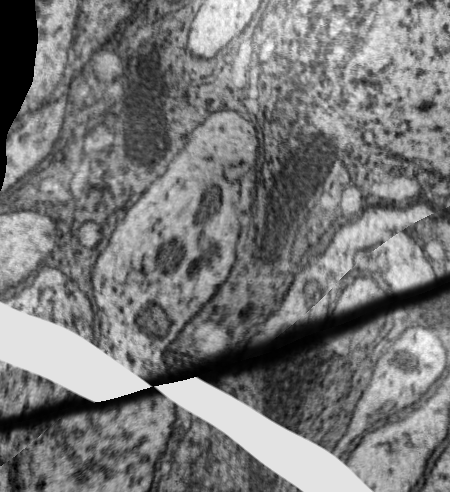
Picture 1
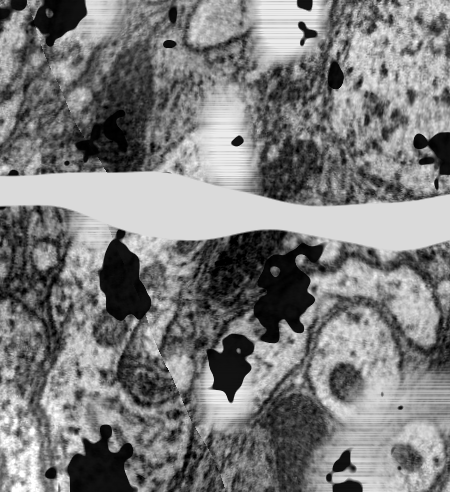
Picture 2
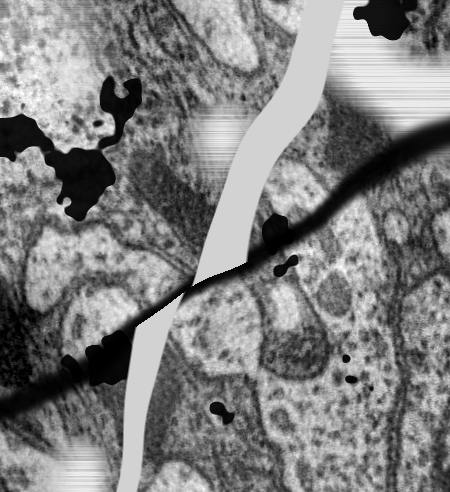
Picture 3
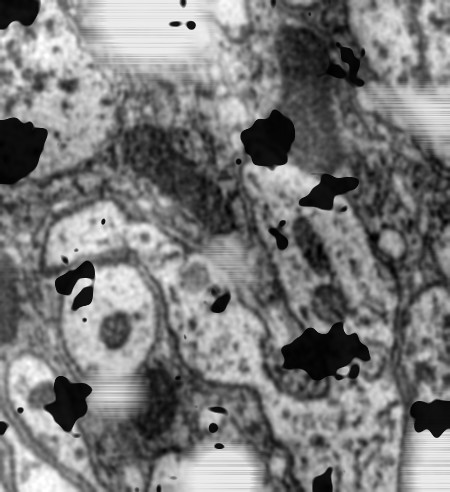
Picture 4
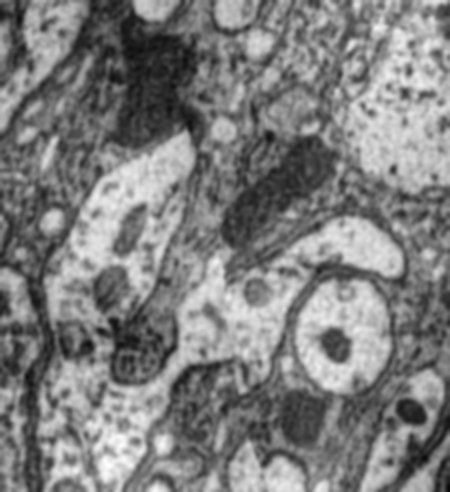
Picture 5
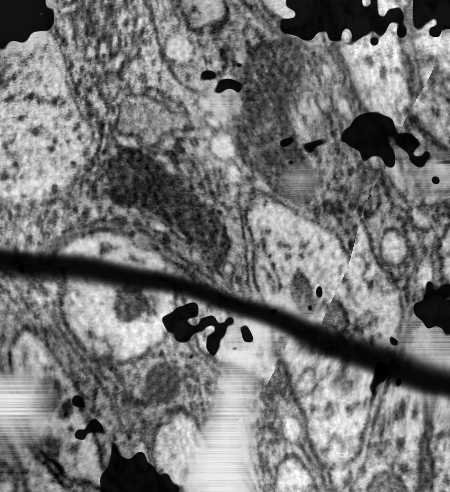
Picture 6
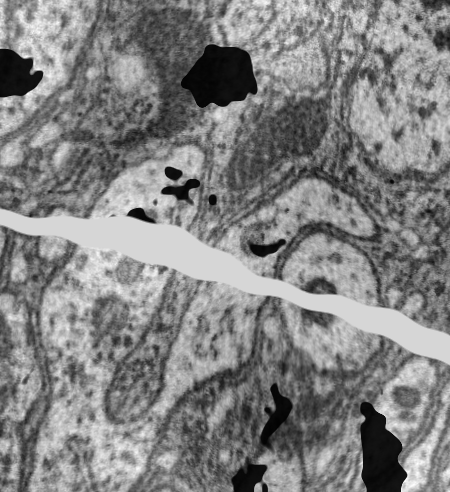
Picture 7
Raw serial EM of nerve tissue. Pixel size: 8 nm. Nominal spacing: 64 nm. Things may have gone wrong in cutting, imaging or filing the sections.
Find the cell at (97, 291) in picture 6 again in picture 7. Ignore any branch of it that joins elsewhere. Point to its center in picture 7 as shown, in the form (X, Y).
(329, 286)

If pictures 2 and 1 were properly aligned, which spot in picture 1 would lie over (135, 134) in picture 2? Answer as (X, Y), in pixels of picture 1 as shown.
(165, 111)

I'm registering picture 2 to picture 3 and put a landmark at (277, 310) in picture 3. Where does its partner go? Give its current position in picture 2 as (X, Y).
(183, 372)

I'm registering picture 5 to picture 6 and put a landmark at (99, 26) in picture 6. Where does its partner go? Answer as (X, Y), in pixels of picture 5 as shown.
(346, 13)

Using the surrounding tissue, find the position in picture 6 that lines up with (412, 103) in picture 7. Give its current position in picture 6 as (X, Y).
(13, 134)

